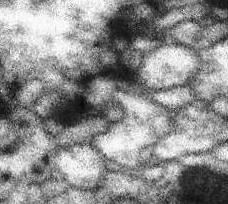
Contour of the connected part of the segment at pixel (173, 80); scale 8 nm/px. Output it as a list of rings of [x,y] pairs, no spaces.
[[[177,42],[164,43],[145,54],[135,78],[153,93],[189,83],[198,69],[199,58],[194,49]]]

